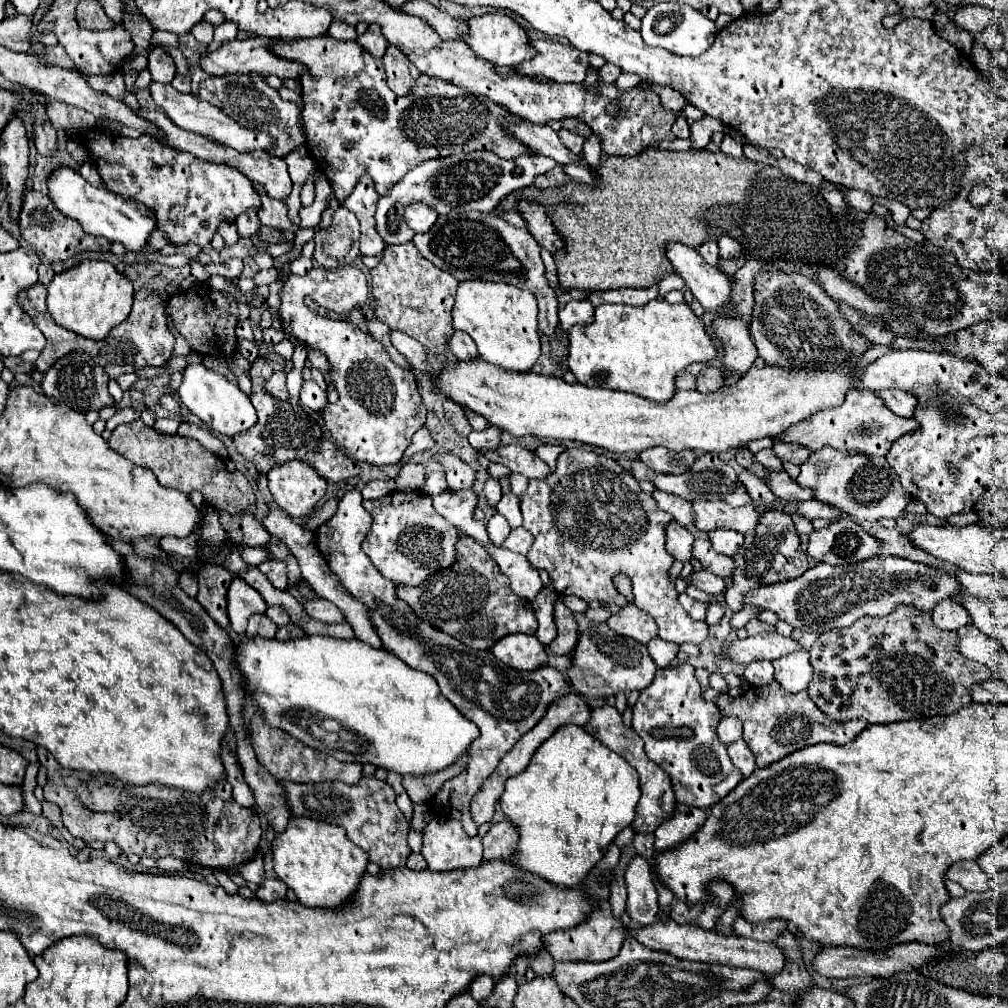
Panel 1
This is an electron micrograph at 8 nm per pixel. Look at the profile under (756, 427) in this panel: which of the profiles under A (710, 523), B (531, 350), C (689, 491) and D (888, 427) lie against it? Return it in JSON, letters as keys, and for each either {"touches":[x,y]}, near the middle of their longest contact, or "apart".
{"A":"apart","B":{"touches":[504,367]},"C":{"touches":[707,452]},"D":{"touches":[819,409]}}

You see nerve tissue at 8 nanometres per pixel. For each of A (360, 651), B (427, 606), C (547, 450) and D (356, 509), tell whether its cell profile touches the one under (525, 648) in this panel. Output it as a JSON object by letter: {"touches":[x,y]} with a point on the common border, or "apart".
{"A":"apart","B":{"touches":[511,633]},"C":"apart","D":{"touches":[514,668]}}

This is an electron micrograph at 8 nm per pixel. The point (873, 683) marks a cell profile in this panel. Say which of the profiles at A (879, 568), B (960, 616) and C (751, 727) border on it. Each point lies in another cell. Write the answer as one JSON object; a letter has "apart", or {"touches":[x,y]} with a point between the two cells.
{"A":{"touches":[878,616]},"B":{"touches":[937,625]},"C":{"touches":[821,710]}}

